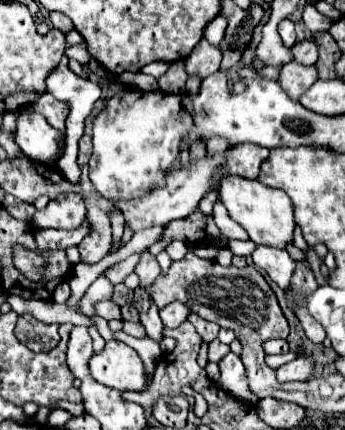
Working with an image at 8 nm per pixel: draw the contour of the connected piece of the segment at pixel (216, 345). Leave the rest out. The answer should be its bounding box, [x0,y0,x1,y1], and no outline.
[208,339,230,363]

